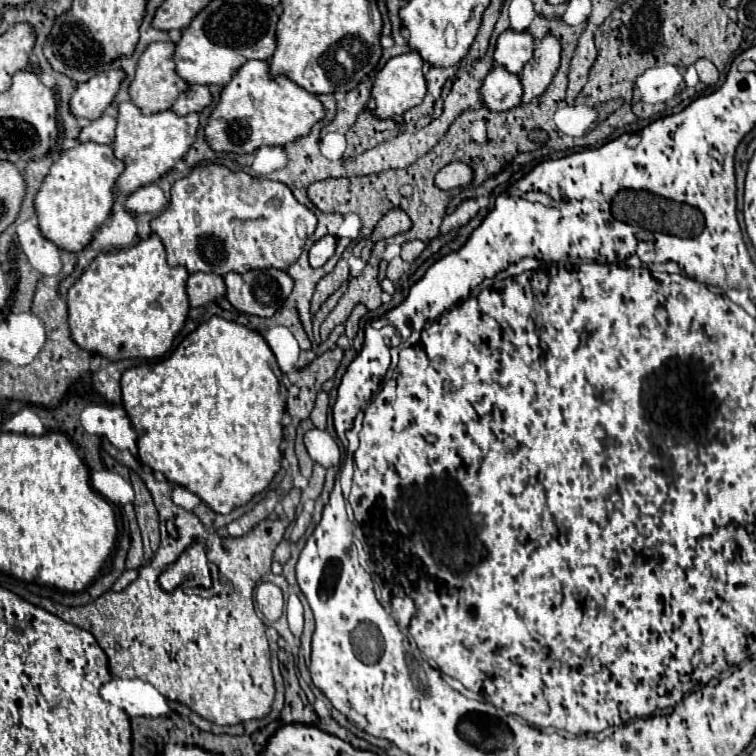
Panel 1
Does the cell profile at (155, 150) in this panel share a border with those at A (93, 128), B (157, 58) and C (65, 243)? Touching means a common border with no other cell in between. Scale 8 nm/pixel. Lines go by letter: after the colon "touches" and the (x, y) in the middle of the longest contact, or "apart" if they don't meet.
A: touches (114, 131)
B: touches (146, 113)
C: touches (121, 172)

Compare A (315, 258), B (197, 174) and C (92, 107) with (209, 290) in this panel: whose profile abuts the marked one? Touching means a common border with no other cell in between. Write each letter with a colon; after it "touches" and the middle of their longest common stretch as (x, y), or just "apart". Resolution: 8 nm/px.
A: apart
B: touches (208, 272)
C: apart

